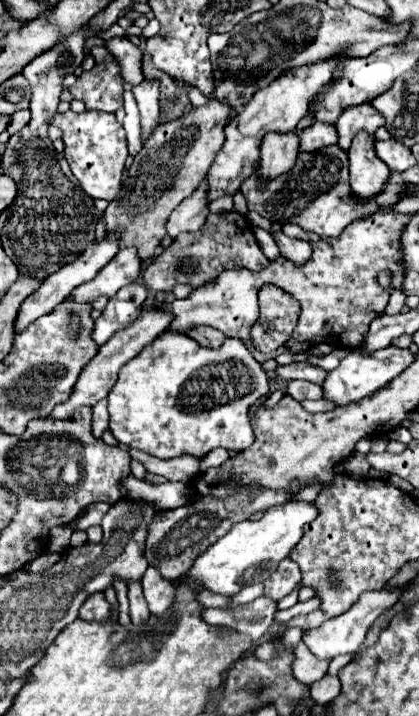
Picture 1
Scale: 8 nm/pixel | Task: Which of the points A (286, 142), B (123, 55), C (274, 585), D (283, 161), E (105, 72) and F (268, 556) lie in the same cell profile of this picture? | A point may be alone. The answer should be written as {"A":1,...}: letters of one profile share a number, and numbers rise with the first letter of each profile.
{"A":1,"B":2,"C":3,"D":1,"E":4,"F":5}

